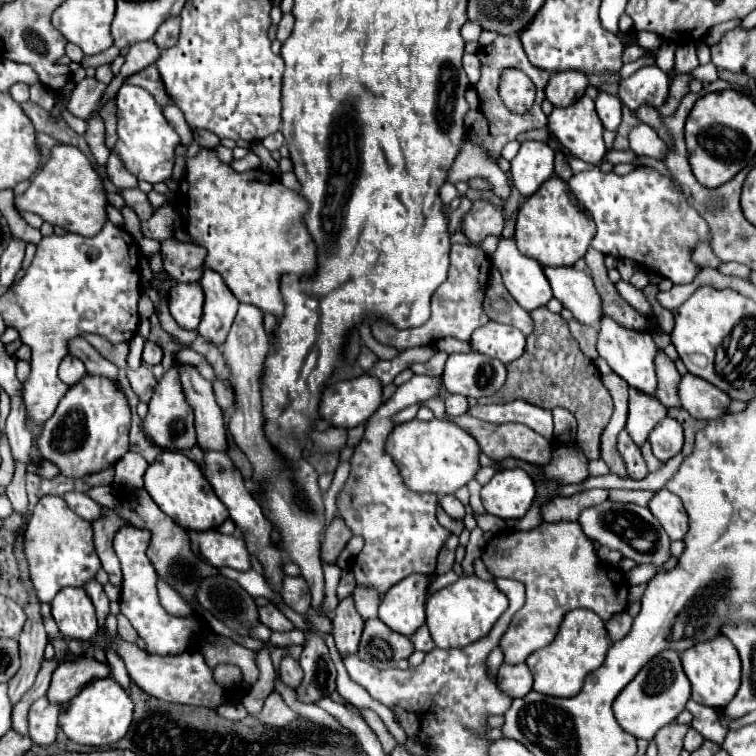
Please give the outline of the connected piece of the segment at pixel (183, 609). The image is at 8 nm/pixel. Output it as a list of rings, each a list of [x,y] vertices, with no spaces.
[[[162,580],[158,582],[158,592],[160,592],[160,602],[162,602],[162,606],[170,612],[170,614],[194,614],[192,610],[190,610],[190,606],[182,600],[182,598],[178,598],[178,594],[172,590],[172,588],[168,588]]]

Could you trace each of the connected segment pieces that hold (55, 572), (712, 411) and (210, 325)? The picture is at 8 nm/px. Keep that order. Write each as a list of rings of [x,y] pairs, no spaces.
[[[42,496],[34,508],[24,534],[26,554],[30,562],[32,584],[38,592],[40,602],[52,602],[52,598],[66,586],[84,588],[92,580],[100,566],[92,542],[92,524],[74,514],[60,496]]]
[[[686,374],[678,388],[682,408],[690,412],[690,416],[698,420],[718,420],[720,416],[728,414],[728,406],[732,398],[720,392],[720,388],[708,384],[708,380],[698,378],[694,374]]]
[[[204,266],[200,286],[204,290],[206,300],[204,300],[204,314],[202,314],[198,332],[212,344],[222,346],[228,336],[228,330],[234,322],[234,316],[238,310],[238,300],[228,290],[222,276],[216,274],[216,270],[210,270],[208,266]]]

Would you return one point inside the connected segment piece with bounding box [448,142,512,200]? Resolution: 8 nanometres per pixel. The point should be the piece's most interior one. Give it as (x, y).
(471, 162)

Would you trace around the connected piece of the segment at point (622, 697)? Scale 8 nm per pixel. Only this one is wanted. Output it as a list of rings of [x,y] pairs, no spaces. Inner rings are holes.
[[[666,650],[664,654],[658,654],[654,660],[650,660],[636,674],[636,678],[616,696],[612,712],[624,732],[632,734],[634,738],[652,740],[662,726],[676,720],[676,716],[684,710],[688,698],[690,698],[690,682],[682,670],[680,656],[678,652]]]

